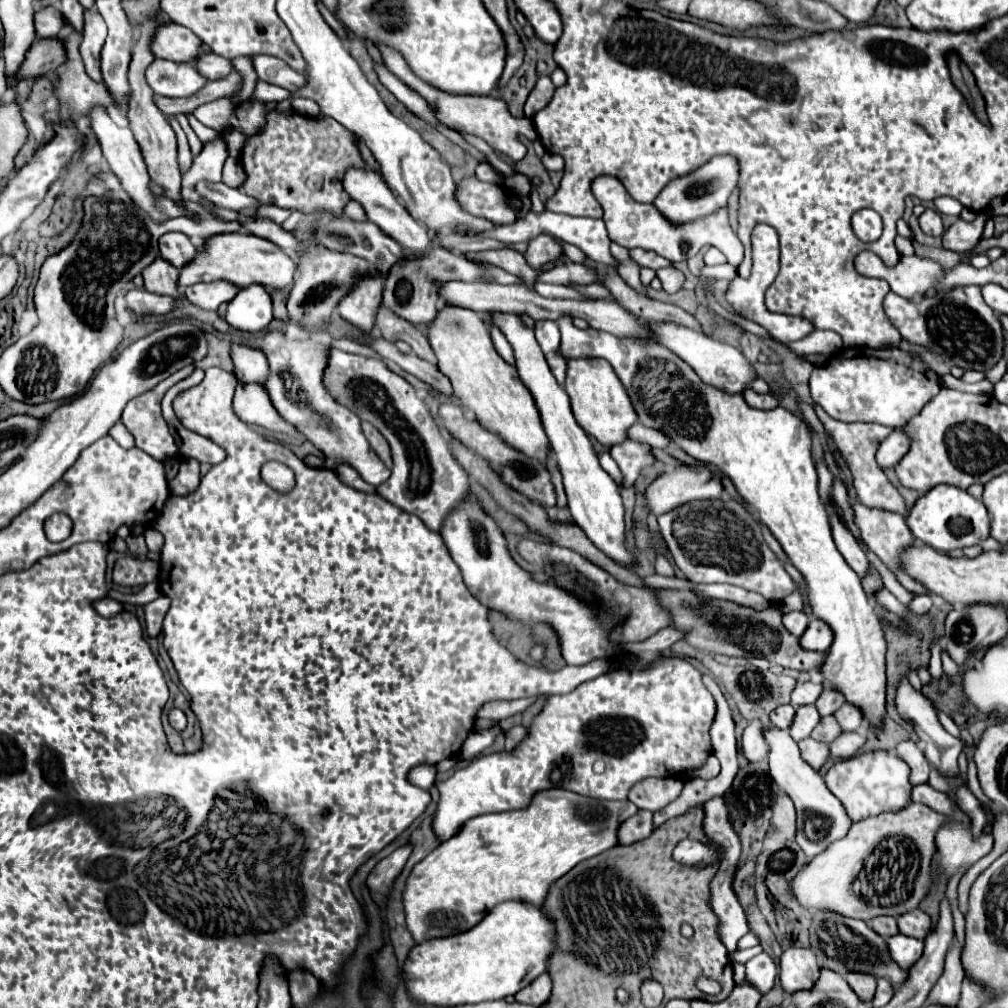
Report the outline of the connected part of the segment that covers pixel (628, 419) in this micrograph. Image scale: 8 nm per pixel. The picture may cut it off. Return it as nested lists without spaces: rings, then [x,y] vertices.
[[[569,358],[565,392],[571,398],[571,408],[573,408],[577,424],[589,436],[597,438],[605,446],[623,442],[627,438],[627,430],[637,420],[637,414],[631,406],[631,400],[621,380],[613,374],[611,364],[603,358]]]

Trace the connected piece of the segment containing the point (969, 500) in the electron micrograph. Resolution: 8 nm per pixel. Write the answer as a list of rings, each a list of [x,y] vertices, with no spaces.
[[[939,484],[915,502],[915,506],[907,516],[907,526],[911,528],[915,538],[923,540],[931,548],[939,552],[949,552],[955,548],[981,544],[989,536],[991,520],[981,500],[975,500],[971,494],[967,494],[957,486]]]

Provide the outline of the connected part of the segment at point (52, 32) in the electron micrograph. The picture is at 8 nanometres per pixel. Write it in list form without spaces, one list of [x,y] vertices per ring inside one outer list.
[[[41,6],[35,12],[35,30],[37,36],[49,38],[49,36],[59,36],[59,32],[65,26],[63,14],[55,6]]]

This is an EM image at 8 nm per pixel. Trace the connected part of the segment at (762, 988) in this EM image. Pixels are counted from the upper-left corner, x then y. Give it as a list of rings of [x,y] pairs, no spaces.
[[[761,952],[759,956],[747,962],[747,980],[761,992],[767,994],[777,978],[777,964],[771,960],[769,954]]]

